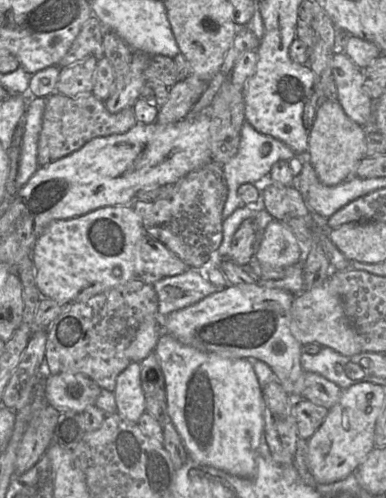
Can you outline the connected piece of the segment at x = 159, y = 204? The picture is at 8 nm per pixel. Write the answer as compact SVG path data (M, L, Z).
M211 160L189 172L174 184L173 195L166 199L144 202L133 198L133 202L120 206L132 206L141 218L147 234L164 244L176 254L190 269L204 270L212 263L215 251L223 240L222 211L228 196L228 187L224 177L223 165Z

